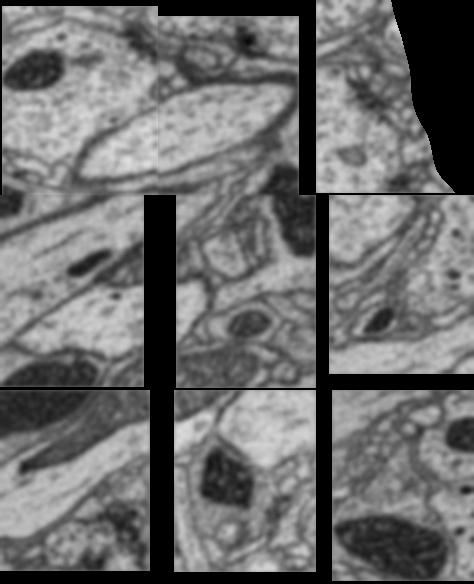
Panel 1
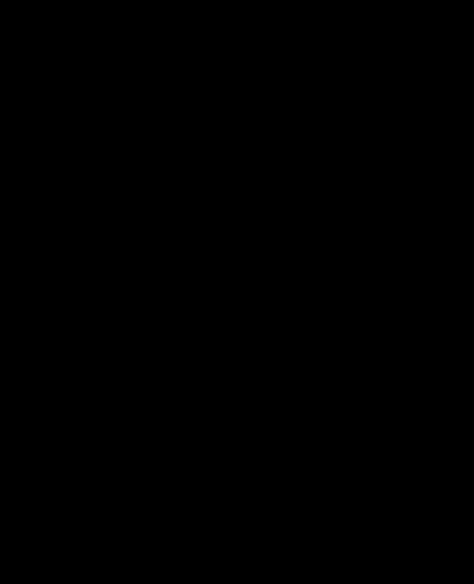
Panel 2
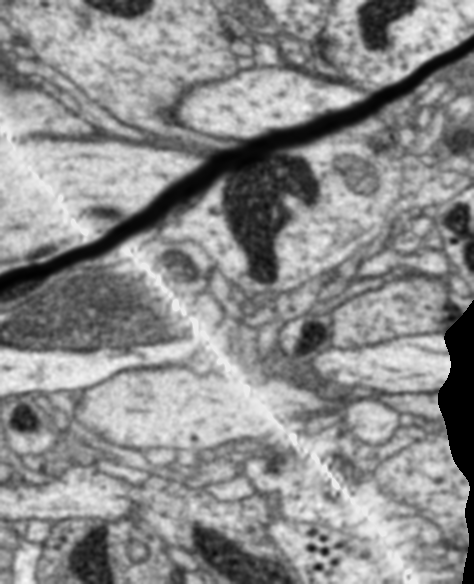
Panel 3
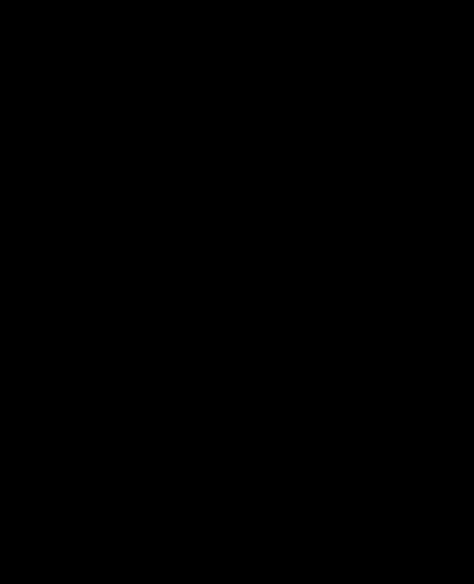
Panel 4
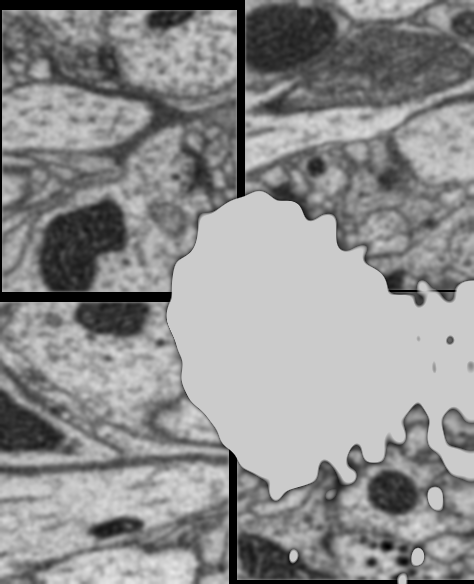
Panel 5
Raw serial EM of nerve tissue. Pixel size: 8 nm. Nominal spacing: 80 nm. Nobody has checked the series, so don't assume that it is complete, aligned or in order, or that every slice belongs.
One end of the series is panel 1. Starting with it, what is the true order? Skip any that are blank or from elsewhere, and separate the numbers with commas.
1, 5, 3

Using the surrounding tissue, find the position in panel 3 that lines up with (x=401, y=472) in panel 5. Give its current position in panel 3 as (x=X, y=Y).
(x=344, y=457)

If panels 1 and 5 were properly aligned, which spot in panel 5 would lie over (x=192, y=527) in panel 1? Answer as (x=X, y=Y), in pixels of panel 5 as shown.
(x=346, y=214)

